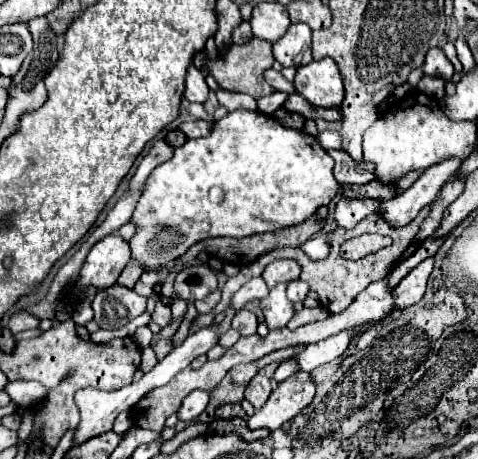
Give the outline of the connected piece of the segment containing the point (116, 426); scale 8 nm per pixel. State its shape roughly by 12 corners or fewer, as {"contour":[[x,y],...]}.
{"contour":[[121,412],[112,430],[124,434],[132,426],[129,412]]}

